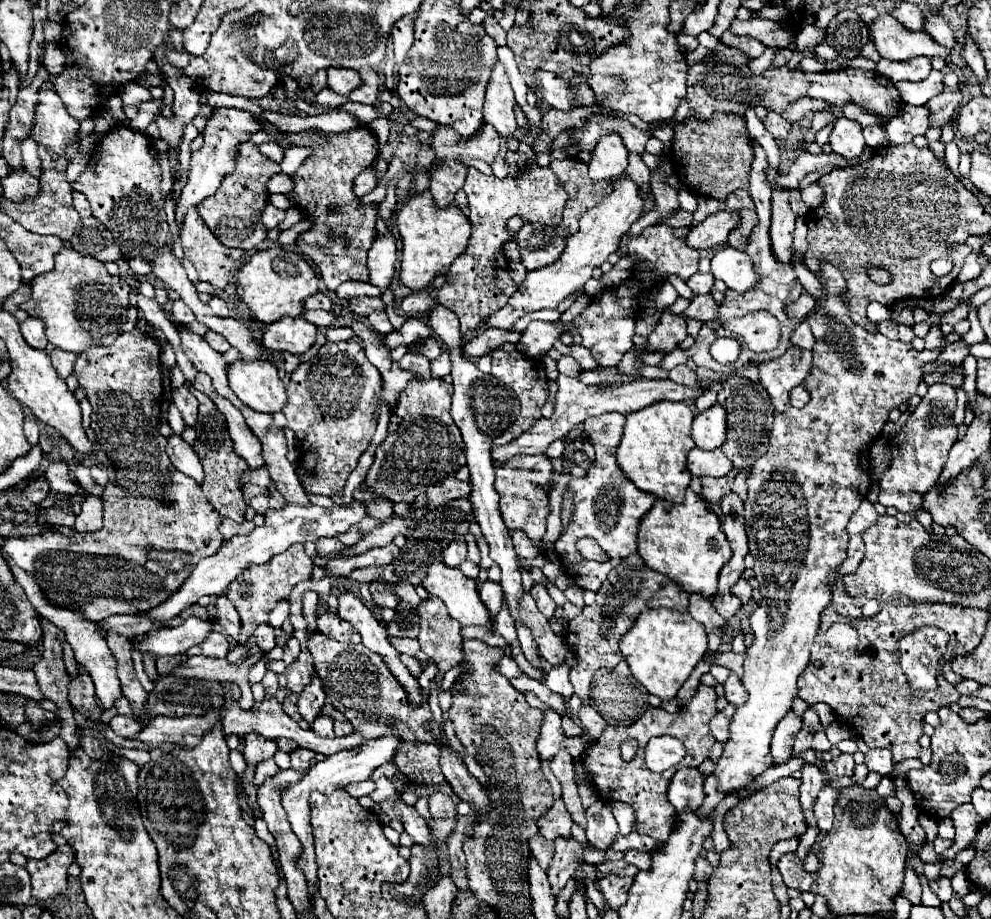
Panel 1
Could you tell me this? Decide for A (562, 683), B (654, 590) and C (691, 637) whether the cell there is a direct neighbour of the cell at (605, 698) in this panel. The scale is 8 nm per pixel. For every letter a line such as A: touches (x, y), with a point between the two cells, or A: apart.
A: apart
B: touches (613, 667)
C: touches (635, 677)

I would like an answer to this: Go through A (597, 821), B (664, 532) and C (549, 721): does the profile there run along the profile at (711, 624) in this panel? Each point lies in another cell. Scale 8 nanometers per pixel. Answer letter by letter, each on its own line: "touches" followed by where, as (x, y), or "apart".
A: apart
B: touches (701, 594)
C: apart

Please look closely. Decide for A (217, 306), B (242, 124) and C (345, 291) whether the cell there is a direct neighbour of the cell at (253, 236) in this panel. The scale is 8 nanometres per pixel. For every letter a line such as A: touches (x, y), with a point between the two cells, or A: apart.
A: apart
B: touches (225, 175)
C: apart

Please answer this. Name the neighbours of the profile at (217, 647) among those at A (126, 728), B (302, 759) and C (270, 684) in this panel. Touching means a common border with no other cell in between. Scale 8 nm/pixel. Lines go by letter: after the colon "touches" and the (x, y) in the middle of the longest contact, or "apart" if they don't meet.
A: apart
B: apart
C: apart

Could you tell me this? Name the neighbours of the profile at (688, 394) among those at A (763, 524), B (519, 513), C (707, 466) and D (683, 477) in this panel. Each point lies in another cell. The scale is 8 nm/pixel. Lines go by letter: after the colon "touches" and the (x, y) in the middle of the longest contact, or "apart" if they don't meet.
A: apart
B: touches (521, 453)
C: apart
D: touches (654, 402)

